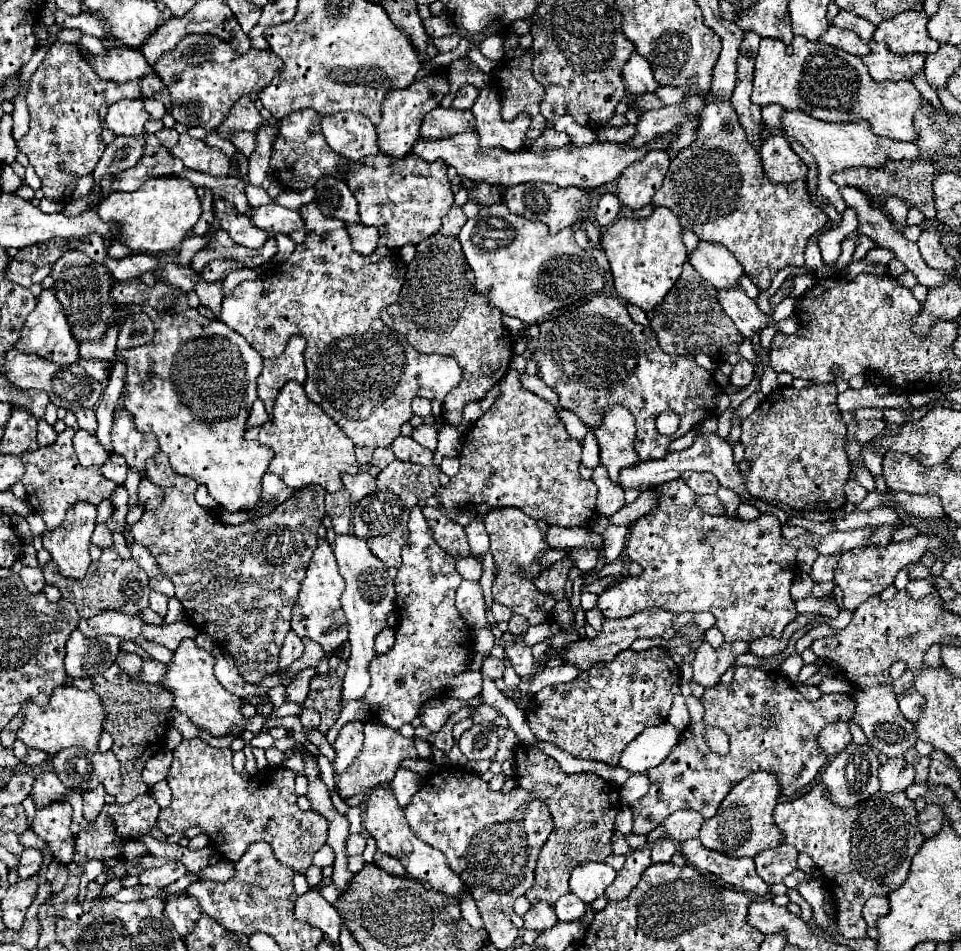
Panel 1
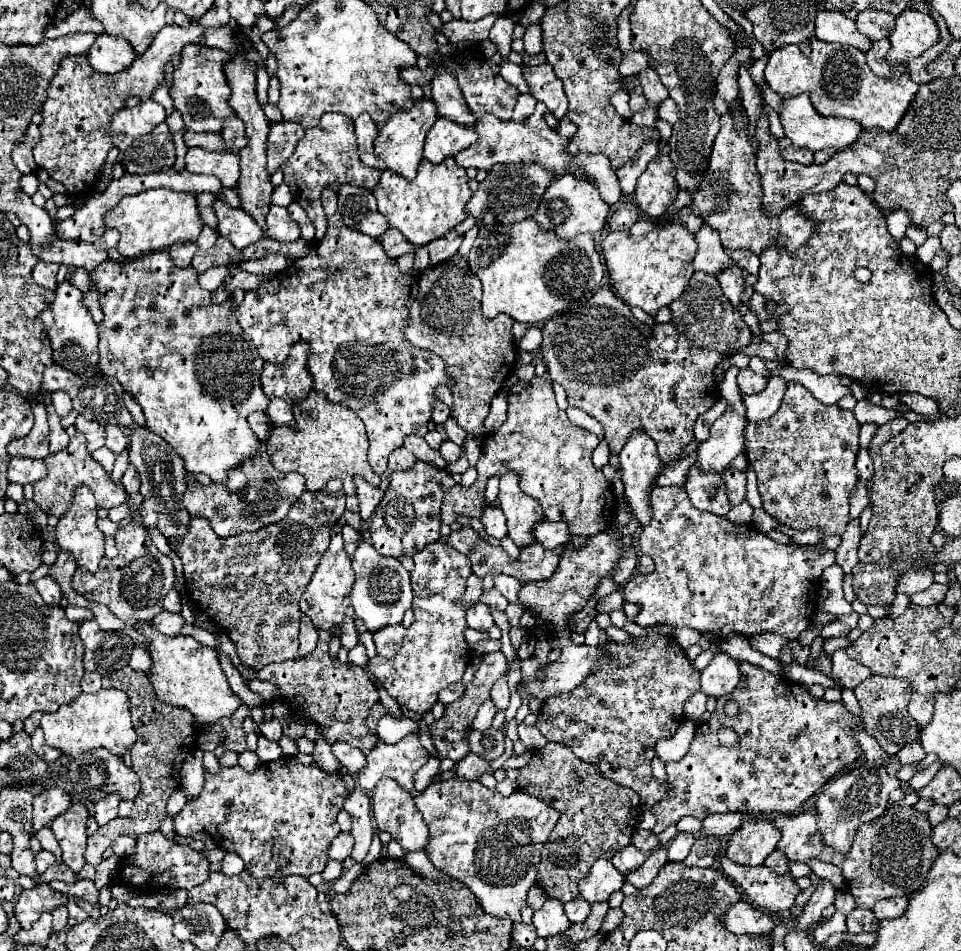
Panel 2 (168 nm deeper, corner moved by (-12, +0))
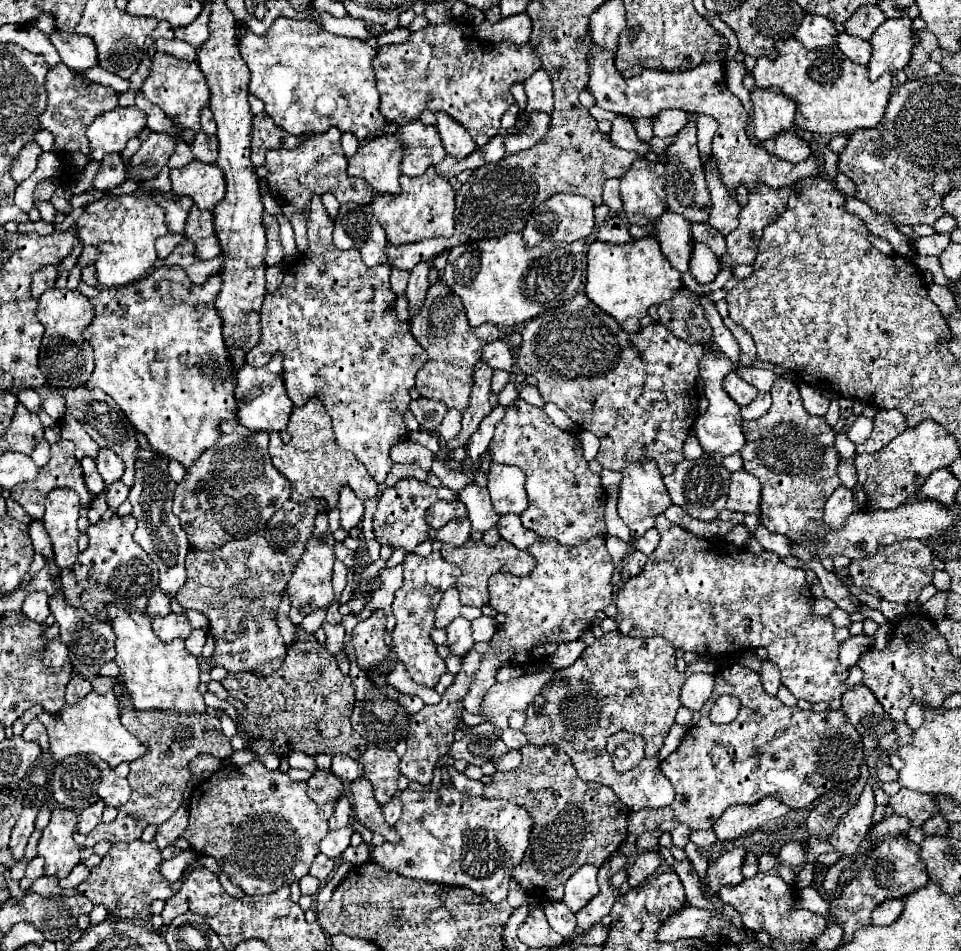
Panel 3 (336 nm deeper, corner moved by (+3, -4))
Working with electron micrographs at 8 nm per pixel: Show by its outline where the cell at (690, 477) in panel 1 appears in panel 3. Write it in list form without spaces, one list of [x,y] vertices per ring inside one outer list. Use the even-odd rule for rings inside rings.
[[[746,470],[732,474],[726,508],[730,512],[744,512],[756,516],[760,514],[760,482],[756,480],[756,476],[748,474]]]

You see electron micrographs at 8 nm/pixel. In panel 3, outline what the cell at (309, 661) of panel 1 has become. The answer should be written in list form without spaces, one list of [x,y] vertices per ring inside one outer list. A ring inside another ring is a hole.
[[[298,630],[296,640],[290,644],[288,654],[280,666],[280,670],[270,678],[258,678],[252,672],[244,674],[228,674],[222,680],[222,686],[228,690],[228,694],[236,700],[240,700],[246,710],[238,716],[238,726],[244,732],[246,744],[244,750],[252,750],[260,756],[264,754],[276,754],[280,758],[286,758],[290,752],[304,752],[308,756],[316,754],[346,754],[354,760],[366,750],[366,740],[354,732],[350,726],[350,716],[354,708],[354,688],[350,676],[344,676],[334,660],[334,656],[316,640],[314,634],[308,634],[304,630]]]

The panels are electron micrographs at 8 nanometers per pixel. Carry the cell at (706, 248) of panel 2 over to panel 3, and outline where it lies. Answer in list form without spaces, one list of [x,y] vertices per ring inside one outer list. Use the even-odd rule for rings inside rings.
[[[666,210],[652,226],[648,236],[654,236],[670,260],[670,264],[678,272],[688,272],[688,262],[692,256],[690,246],[690,222],[684,220],[680,214]]]

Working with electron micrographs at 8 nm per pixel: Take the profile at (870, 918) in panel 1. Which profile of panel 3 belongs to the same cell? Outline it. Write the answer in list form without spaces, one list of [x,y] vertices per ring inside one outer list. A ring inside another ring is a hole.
[[[900,898],[882,902],[880,908],[876,908],[876,912],[872,912],[872,924],[876,924],[876,926],[888,926],[888,924],[896,922],[900,918],[902,908],[904,908],[904,902]]]

